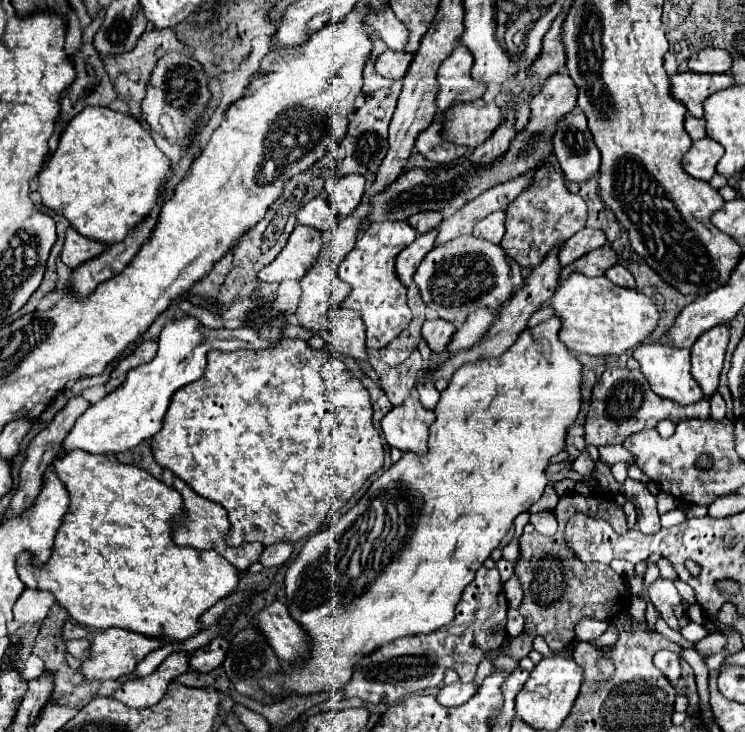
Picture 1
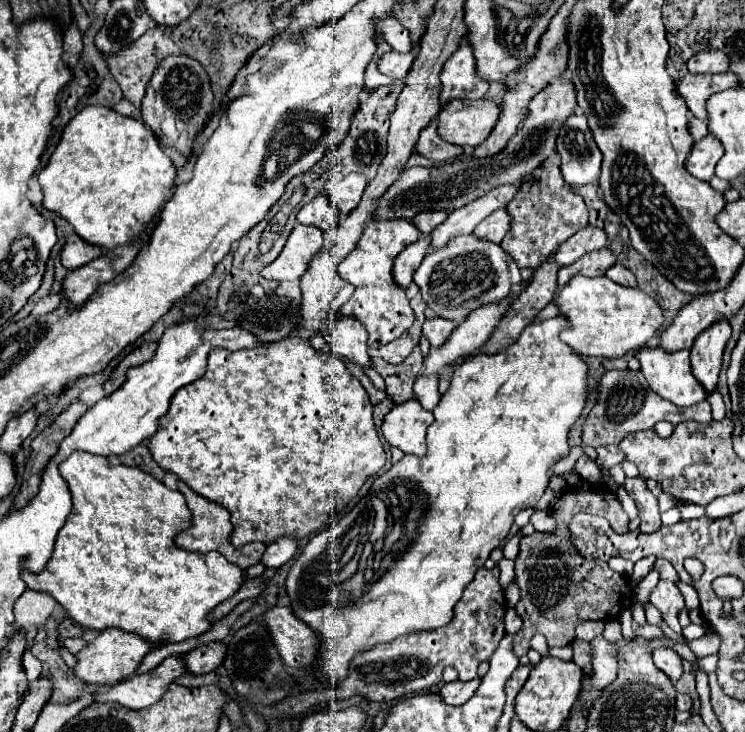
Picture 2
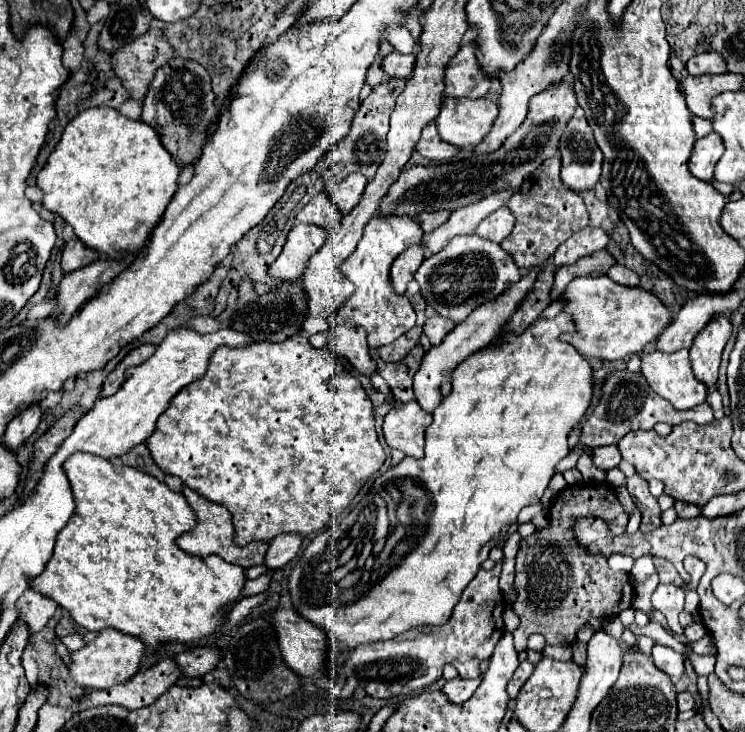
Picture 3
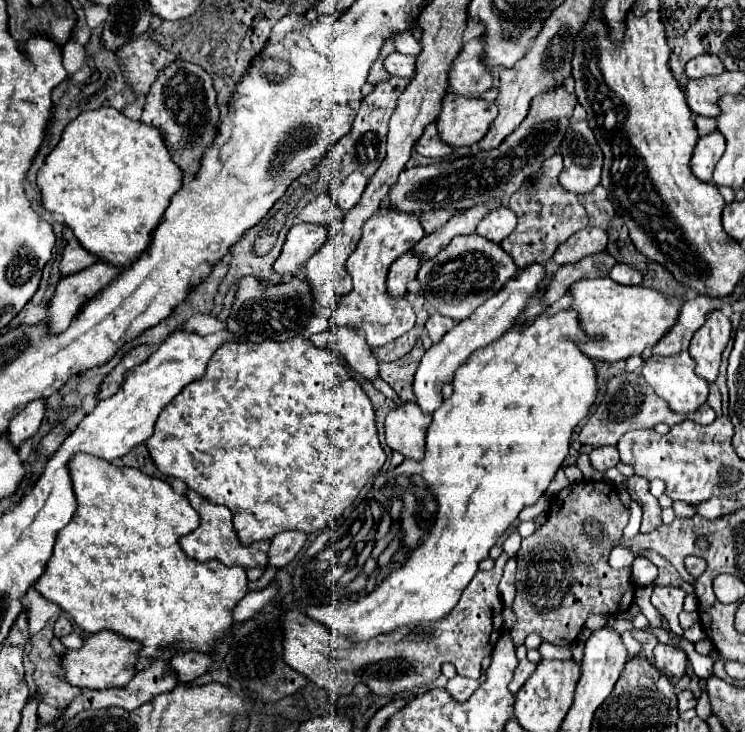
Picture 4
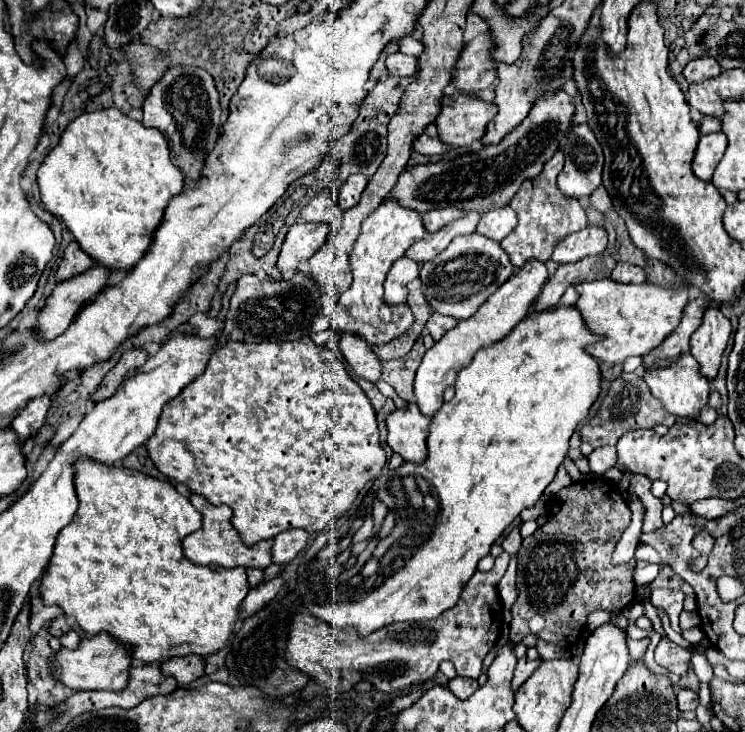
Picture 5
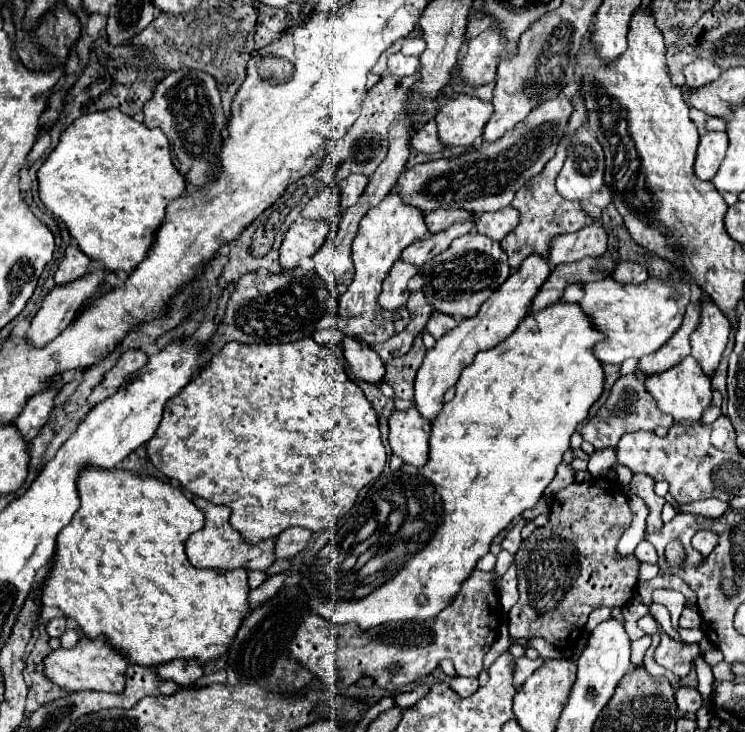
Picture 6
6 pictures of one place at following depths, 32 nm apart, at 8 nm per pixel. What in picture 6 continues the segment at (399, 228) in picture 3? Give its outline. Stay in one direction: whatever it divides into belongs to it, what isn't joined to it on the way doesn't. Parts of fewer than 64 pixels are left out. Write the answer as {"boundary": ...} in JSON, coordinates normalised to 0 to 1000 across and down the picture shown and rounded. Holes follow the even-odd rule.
{"boundary":[[[526,260],[505,284],[499,284],[489,301],[483,303],[481,322],[472,333],[472,358],[475,358],[475,385],[456,404],[456,415],[451,421],[448,448],[462,454],[464,459],[481,462],[491,470],[510,470],[540,454],[550,440],[550,426],[545,418],[534,423],[515,423],[507,418],[507,404],[513,399],[513,385],[526,361],[537,352],[537,344],[548,339],[553,331],[572,325],[574,311],[569,306],[569,292],[553,281],[537,276],[532,260]]]}

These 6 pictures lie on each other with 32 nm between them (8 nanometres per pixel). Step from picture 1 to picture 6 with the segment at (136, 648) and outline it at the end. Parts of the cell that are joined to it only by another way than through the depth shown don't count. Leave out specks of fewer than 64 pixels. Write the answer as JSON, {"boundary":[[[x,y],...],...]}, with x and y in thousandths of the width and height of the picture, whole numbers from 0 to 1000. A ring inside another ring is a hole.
{"boundary":[[[134,869],[134,874],[110,872],[102,885],[97,885],[97,888],[78,885],[75,891],[70,891],[62,899],[62,923],[72,934],[81,934],[83,940],[89,940],[94,945],[105,945],[105,943],[164,945],[166,934],[169,934],[172,907],[174,904],[166,899],[166,893],[161,893],[156,885],[150,885],[140,869]]]}

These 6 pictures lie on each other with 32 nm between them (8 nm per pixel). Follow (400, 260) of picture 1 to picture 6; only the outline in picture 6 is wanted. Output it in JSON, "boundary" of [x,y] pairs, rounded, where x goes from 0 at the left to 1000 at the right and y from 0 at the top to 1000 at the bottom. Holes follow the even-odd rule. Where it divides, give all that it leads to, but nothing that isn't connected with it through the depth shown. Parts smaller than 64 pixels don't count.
{"boundary":[[[532,355],[526,369],[521,372],[515,388],[513,388],[513,402],[510,402],[507,413],[521,413],[521,423],[545,418],[545,413],[548,413],[545,388],[558,374],[561,374],[561,366],[556,361],[542,358],[542,355]]]}

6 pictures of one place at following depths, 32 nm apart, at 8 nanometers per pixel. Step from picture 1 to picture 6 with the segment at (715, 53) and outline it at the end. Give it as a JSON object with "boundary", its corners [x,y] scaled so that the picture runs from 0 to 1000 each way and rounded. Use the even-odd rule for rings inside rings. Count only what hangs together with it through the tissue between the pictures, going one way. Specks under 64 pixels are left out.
{"boundary":[[[932,82],[918,93],[921,117],[937,120],[940,115],[948,115],[950,109],[961,109],[969,101],[969,96],[956,82]]]}

